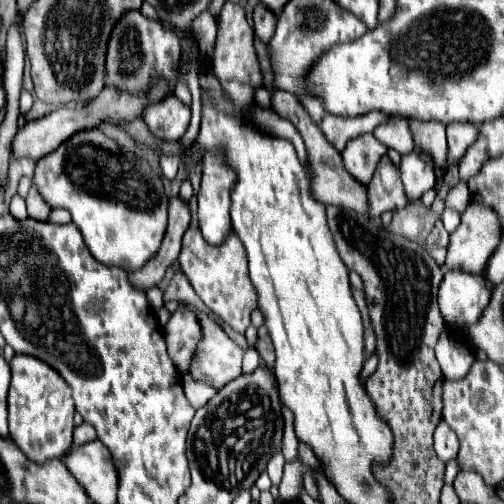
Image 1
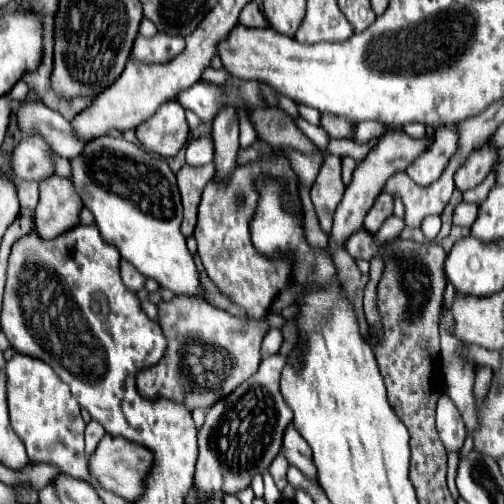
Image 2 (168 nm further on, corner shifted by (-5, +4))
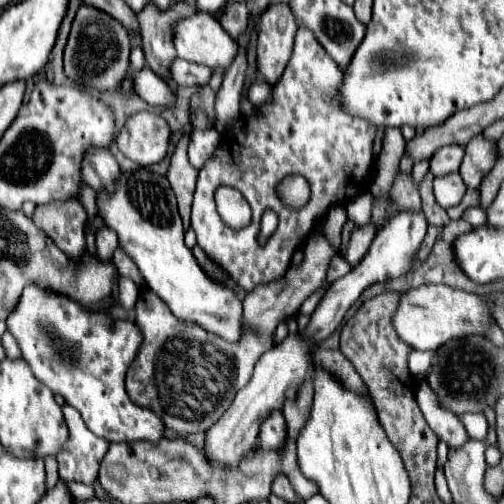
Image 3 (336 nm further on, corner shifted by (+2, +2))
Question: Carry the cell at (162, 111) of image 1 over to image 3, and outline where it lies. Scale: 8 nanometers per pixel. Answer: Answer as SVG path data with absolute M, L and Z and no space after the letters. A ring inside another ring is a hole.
M139 112L127 120L117 134L117 148L137 166L153 166L161 162L169 146L169 126L151 112Z

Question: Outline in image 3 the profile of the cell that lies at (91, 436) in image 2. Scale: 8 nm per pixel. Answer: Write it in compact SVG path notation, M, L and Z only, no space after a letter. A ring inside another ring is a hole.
M67 404L61 410L69 428L69 440L57 454L59 476L61 480L93 484L99 474L99 462L109 450L109 442L89 432L77 410Z

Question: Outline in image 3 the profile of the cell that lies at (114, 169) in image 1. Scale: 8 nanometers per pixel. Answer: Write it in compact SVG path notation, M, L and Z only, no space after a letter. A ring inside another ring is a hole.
M147 168L121 174L115 194L97 194L99 216L119 234L121 248L135 260L149 288L169 306L173 316L185 322L197 322L203 330L227 342L239 342L243 332L243 304L237 294L215 282L195 260L183 242L183 224L177 212L175 194L165 176Z

